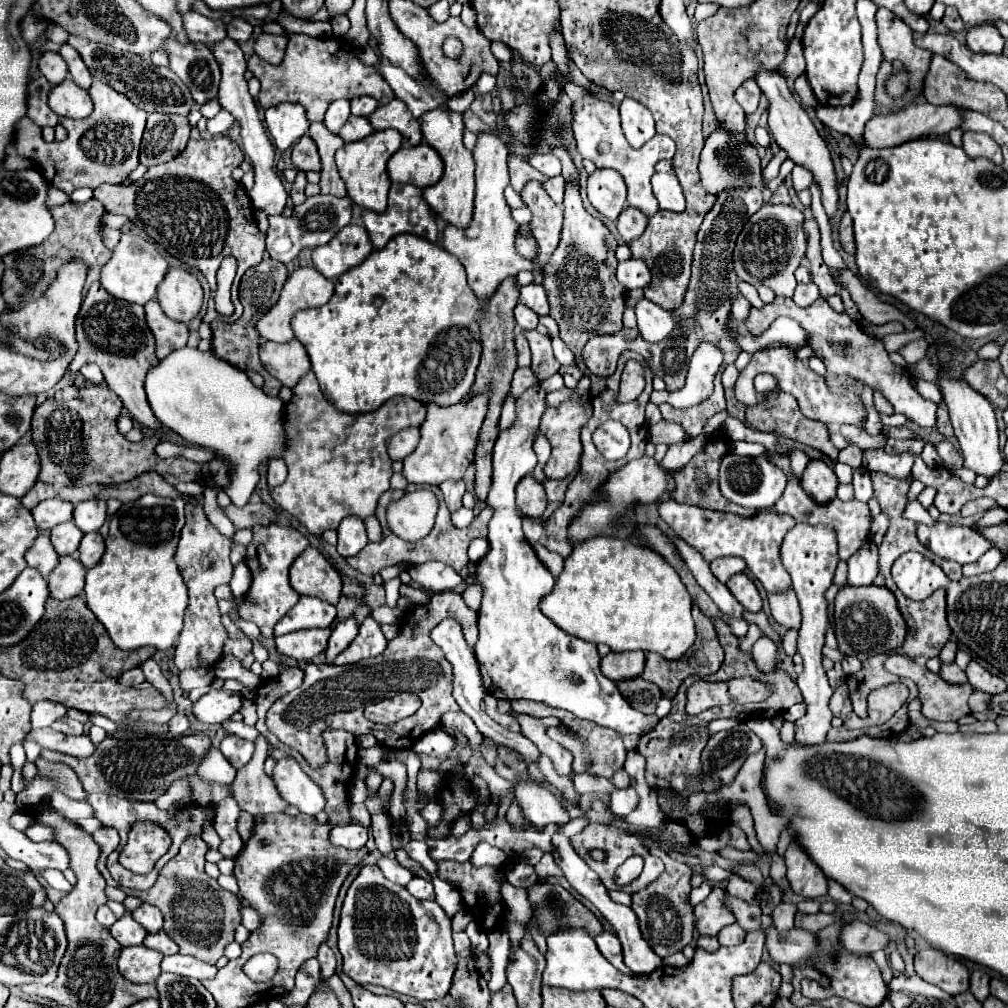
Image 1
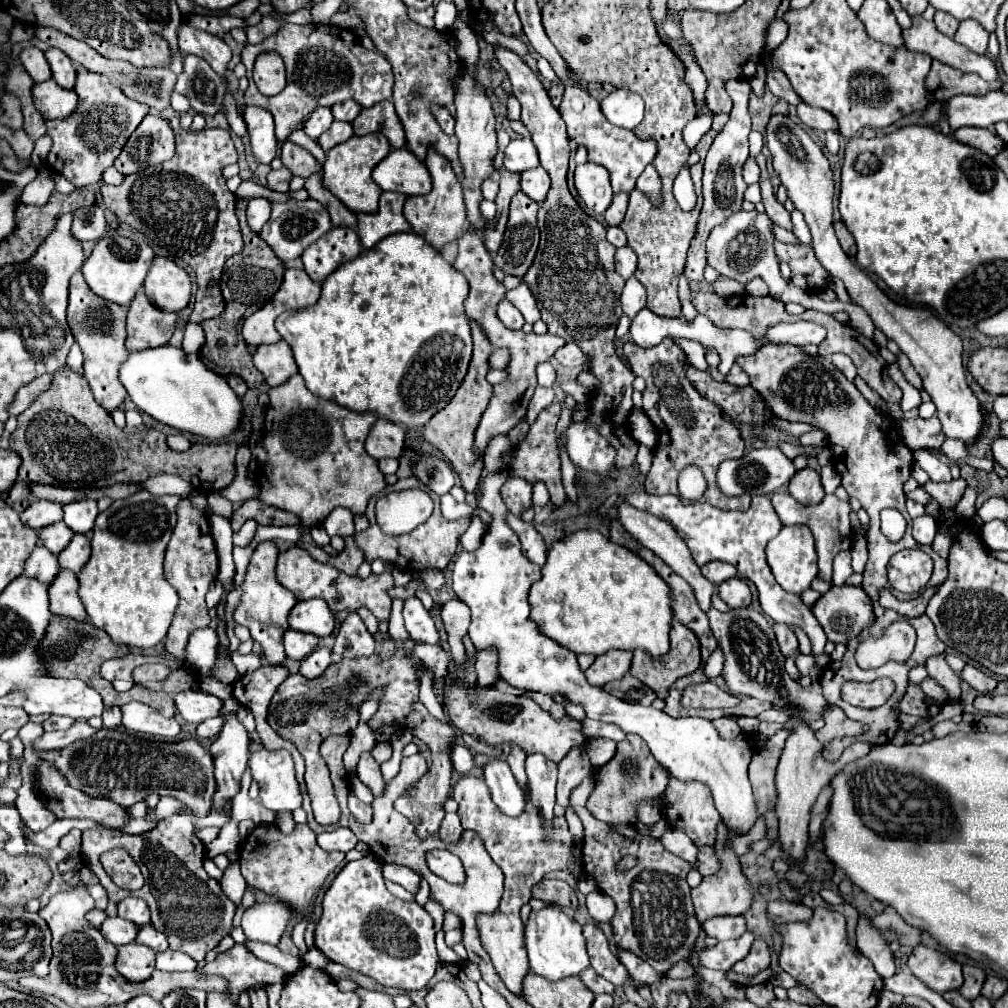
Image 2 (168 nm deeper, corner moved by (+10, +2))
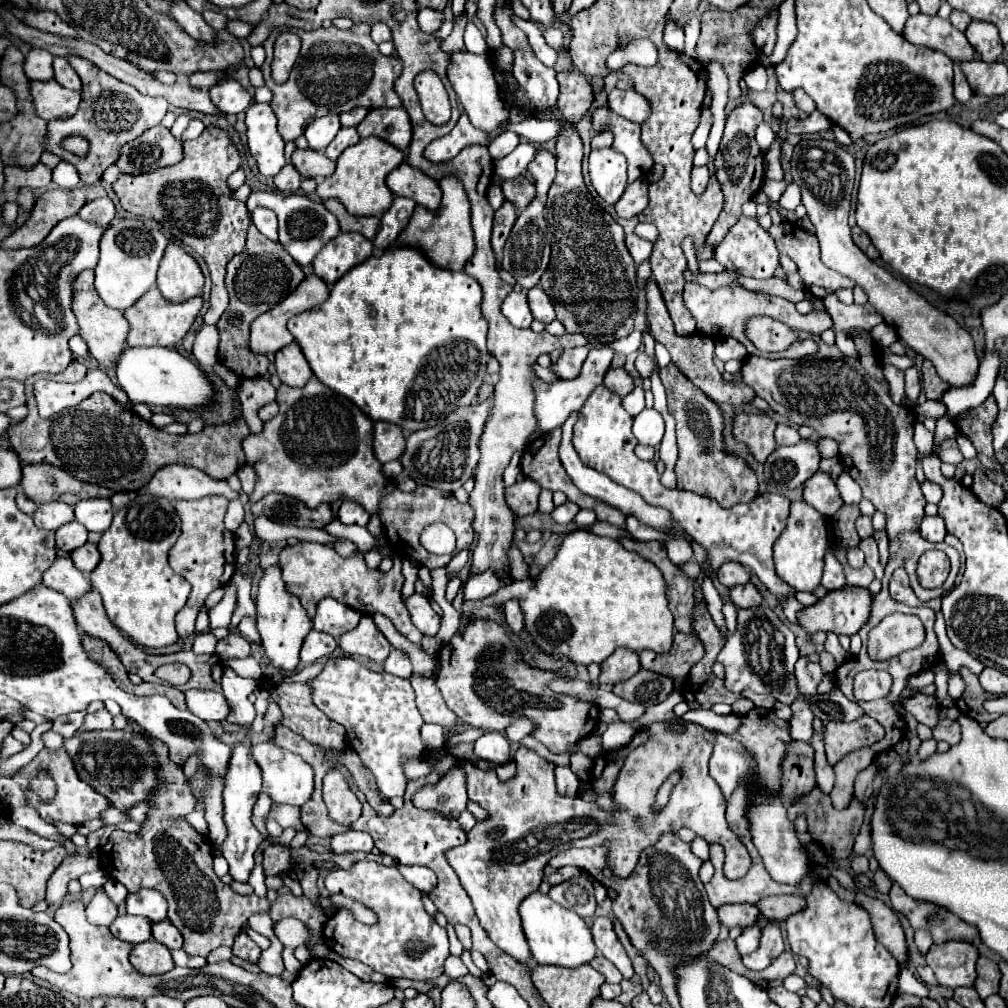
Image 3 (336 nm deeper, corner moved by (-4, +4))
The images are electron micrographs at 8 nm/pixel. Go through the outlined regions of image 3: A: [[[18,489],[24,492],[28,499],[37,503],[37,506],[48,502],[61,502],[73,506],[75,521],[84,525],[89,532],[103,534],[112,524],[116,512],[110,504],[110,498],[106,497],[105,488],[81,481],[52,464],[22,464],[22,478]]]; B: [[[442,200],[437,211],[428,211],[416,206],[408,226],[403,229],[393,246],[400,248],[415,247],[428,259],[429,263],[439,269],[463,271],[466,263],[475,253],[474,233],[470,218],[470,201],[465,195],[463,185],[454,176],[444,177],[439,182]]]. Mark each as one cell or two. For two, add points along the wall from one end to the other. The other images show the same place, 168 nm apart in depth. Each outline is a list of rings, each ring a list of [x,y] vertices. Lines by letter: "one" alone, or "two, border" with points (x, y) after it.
A: two, border (105, 497), (82, 499), (73, 506)
B: one

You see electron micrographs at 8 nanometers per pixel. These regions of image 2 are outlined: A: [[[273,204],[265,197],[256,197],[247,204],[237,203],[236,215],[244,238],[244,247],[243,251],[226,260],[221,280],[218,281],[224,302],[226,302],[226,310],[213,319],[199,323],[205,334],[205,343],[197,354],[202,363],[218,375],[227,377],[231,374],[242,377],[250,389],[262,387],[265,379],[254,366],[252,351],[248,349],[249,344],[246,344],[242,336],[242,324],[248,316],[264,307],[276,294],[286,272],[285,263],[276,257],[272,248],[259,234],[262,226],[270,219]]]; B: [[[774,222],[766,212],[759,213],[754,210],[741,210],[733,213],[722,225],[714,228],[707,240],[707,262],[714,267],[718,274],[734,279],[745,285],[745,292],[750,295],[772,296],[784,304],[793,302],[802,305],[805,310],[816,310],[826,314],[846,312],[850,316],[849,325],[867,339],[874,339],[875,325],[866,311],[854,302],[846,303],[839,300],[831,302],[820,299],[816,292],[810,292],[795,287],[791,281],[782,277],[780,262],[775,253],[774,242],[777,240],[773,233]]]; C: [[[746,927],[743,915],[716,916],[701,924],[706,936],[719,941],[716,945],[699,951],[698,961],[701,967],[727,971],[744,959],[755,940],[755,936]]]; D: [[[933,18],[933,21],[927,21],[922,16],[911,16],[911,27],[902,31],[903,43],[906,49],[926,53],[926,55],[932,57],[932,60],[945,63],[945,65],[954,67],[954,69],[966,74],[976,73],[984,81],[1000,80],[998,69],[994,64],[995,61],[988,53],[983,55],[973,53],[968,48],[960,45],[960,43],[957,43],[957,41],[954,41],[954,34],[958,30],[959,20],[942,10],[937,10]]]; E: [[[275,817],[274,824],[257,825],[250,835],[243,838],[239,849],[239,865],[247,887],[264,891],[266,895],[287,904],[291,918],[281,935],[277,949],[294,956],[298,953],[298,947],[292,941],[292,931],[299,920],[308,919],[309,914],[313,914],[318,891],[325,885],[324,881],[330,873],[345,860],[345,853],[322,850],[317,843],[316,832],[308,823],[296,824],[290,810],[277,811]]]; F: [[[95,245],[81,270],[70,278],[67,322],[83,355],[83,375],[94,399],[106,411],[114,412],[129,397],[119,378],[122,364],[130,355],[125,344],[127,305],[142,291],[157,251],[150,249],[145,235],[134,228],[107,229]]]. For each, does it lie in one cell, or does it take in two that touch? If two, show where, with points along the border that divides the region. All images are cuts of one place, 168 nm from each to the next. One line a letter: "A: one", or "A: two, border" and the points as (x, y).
A: two, border (247, 204), (245, 208), (247, 225), (258, 234)
B: two, border (745, 286), (754, 277), (761, 278), (768, 289), (769, 295)
C: two, border (747, 930), (736, 938), (719, 941)
D: two, border (933, 20), (933, 23), (941, 32), (953, 38)
E: two, border (275, 822), (286, 833), (296, 824)
F: two, border (81, 270), (80, 272), (85, 282), (94, 293), (107, 300), (126, 306)

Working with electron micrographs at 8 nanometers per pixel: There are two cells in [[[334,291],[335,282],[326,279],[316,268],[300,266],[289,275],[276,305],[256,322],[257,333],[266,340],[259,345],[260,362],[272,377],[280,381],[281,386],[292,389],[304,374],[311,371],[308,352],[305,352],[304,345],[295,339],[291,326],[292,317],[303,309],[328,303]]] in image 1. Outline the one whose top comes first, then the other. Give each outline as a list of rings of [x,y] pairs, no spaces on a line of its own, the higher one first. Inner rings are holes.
[[[300,266],[289,275],[276,305],[268,313],[262,315],[261,319],[256,322],[257,333],[266,341],[276,343],[288,343],[288,341],[292,341],[292,339],[295,339],[295,336],[292,330],[291,320],[296,312],[306,308],[320,307],[328,303],[334,291],[335,282],[326,279],[316,268]]]
[[[297,339],[288,343],[264,341],[259,345],[259,358],[264,369],[280,381],[281,386],[290,389],[296,386],[304,374],[311,371],[308,352],[305,352],[304,345]]]

